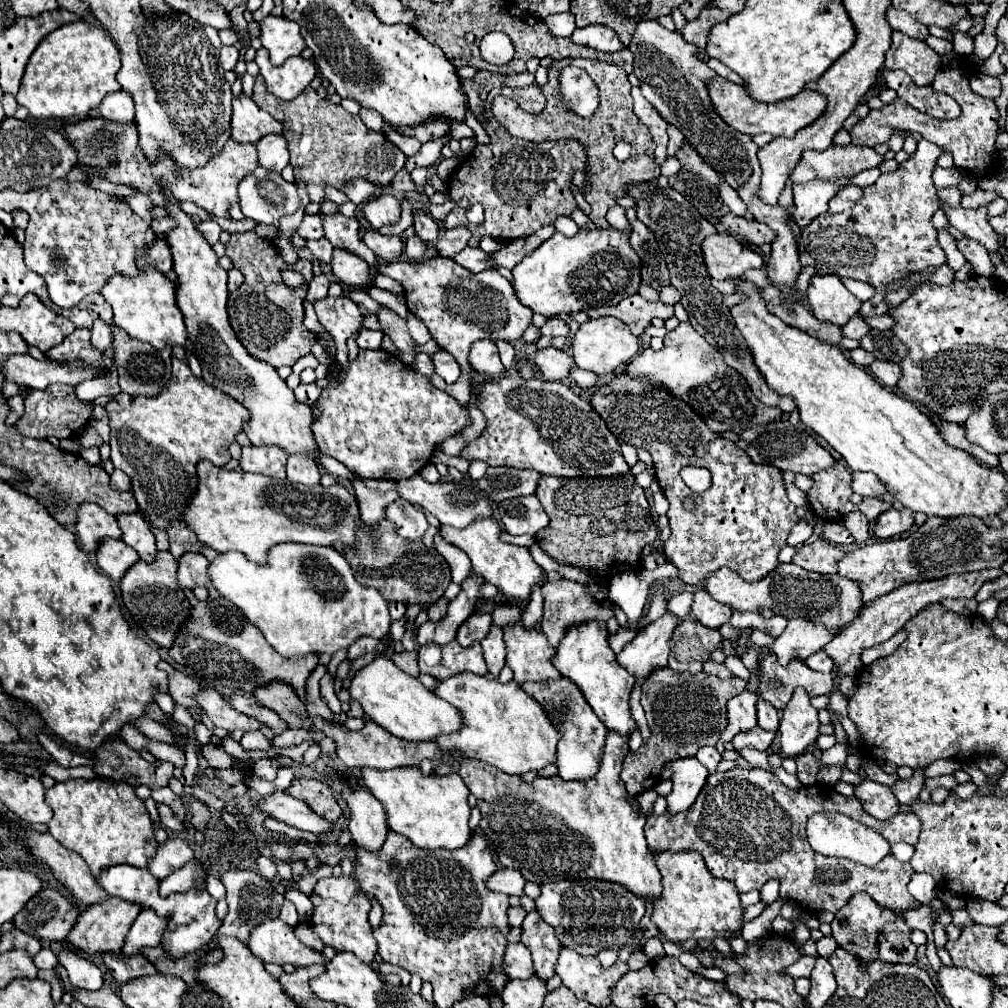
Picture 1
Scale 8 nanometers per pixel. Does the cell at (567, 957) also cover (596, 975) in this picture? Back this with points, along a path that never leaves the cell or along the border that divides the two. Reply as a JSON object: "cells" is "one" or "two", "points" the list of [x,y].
{"cells":"one","points":[[583,963]]}

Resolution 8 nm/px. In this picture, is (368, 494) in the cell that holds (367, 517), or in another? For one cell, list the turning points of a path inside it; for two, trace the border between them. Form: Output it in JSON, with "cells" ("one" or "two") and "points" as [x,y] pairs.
{"cells":"one","points":[[372,506]]}

